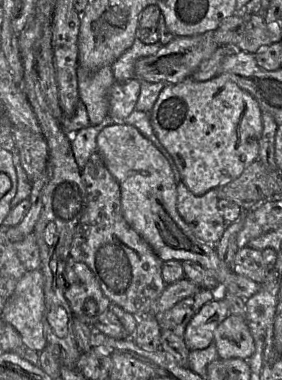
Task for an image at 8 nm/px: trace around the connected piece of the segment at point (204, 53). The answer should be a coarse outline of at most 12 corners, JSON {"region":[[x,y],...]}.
{"region":[[214,30],[175,37],[135,62],[136,79],[191,77],[219,46]]}

